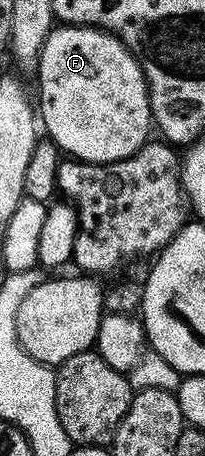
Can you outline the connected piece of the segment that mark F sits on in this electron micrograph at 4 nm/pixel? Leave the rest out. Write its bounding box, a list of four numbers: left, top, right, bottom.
[36,24,152,165]

